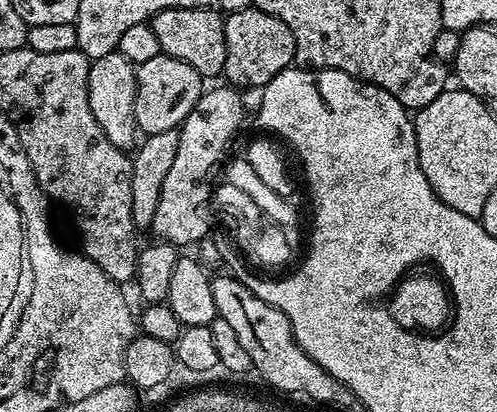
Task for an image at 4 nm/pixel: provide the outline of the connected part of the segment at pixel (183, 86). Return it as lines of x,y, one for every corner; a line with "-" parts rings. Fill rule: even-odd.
158,55
150,62
142,62
136,68
136,93
134,94
134,118
136,127
144,136
162,134
162,130
177,130
194,110
198,98
206,91
205,77
194,66
186,66
178,58

